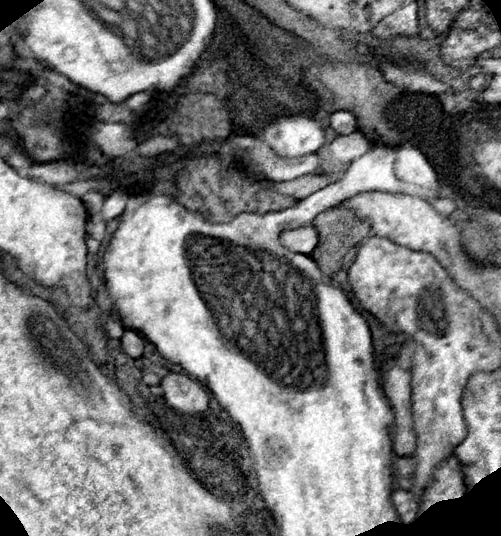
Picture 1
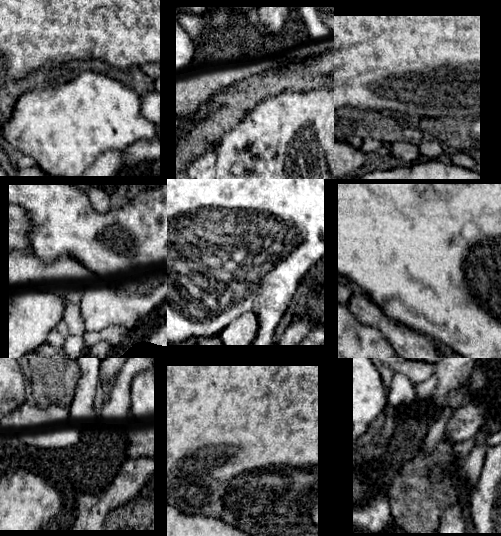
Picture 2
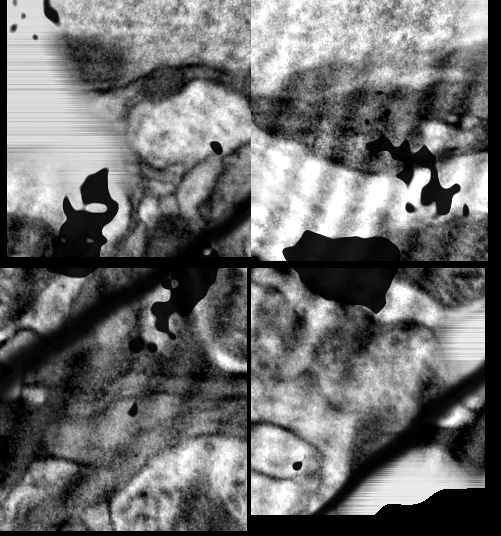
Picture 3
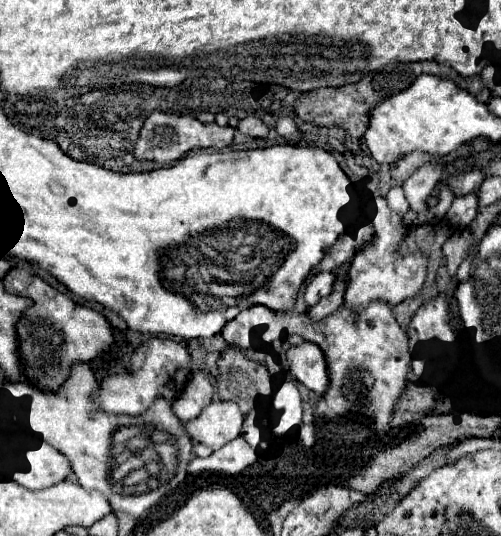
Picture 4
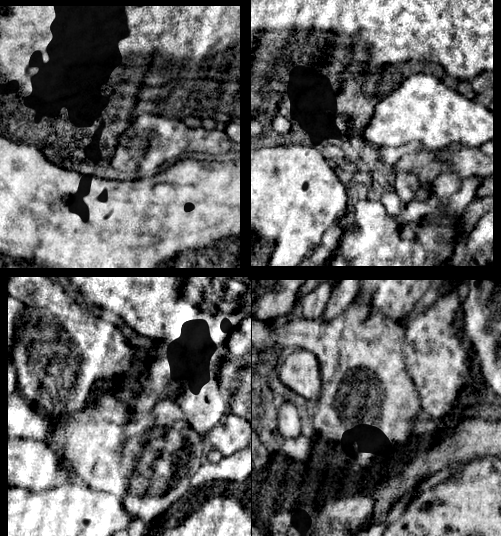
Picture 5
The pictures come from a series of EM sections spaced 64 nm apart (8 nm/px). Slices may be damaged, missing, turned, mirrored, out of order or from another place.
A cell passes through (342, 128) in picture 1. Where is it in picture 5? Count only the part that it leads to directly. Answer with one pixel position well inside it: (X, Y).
(299, 449)

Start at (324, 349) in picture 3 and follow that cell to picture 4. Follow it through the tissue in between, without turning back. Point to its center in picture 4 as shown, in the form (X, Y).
(132, 477)

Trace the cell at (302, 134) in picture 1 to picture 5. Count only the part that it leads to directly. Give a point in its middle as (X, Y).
(301, 372)

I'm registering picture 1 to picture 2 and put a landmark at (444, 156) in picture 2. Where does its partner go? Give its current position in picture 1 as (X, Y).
(111, 311)

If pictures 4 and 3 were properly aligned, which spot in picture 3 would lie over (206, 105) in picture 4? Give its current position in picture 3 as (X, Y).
(449, 105)

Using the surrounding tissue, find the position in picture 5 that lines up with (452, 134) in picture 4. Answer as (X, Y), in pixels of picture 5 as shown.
(443, 132)

